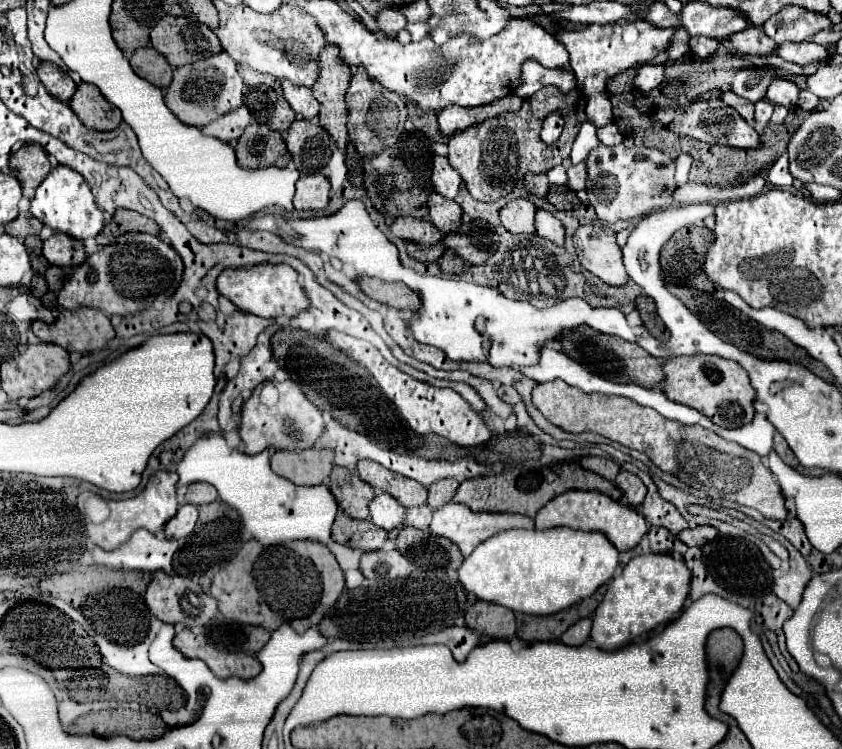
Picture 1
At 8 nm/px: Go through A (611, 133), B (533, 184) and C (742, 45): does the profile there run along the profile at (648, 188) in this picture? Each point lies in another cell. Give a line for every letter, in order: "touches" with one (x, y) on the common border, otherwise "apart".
A: touches (610, 146)
B: apart
C: apart

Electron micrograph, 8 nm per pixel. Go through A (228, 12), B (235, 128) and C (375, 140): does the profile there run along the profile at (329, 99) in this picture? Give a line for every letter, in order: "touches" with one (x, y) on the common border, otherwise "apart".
A: touches (319, 65)
B: apart
C: touches (346, 106)

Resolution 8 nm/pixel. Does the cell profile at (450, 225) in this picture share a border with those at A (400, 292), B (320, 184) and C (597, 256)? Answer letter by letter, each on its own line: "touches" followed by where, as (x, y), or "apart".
A: apart
B: apart
C: apart

